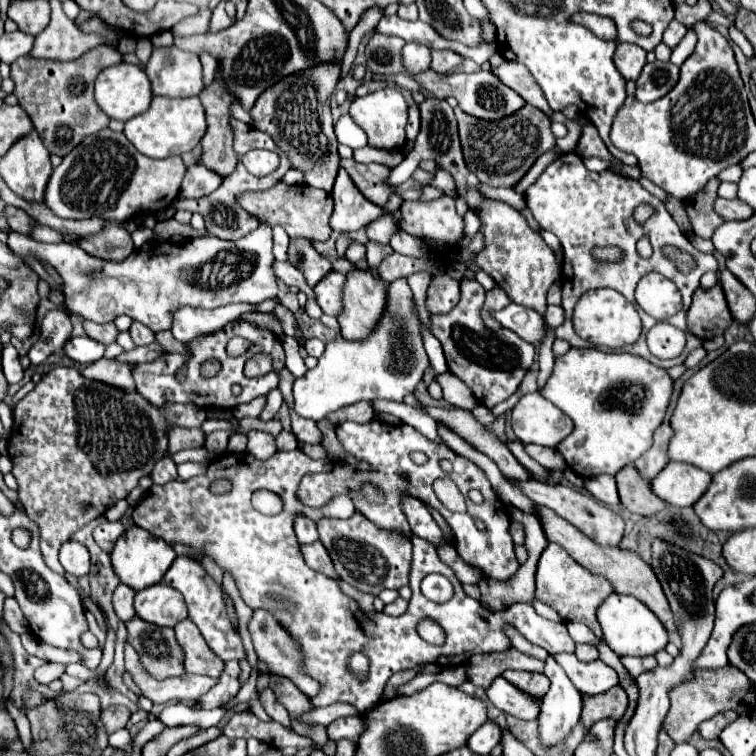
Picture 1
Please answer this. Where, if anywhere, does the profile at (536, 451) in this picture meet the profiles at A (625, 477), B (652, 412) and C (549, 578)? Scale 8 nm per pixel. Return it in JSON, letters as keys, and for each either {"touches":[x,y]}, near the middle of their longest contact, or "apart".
{"A":"apart","B":{"touches":[562,456]},"C":"apart"}

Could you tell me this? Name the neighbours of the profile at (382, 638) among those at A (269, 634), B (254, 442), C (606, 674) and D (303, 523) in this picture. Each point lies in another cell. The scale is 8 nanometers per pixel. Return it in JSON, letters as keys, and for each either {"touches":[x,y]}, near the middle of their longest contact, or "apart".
{"A":{"touches":[295,646]},"B":{"touches":[259,459]},"C":{"touches":[563,652]},"D":{"touches":[293,524]}}

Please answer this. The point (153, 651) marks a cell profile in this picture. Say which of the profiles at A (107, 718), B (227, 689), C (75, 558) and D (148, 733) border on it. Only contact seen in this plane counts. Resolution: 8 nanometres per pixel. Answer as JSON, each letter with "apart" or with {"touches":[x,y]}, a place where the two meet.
{"A":"apart","B":"apart","C":"apart","D":"apart"}

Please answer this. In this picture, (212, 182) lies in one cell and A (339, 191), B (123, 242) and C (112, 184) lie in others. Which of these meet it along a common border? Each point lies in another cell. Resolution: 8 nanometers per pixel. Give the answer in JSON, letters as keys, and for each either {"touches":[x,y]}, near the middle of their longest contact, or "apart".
{"A":"apart","B":"apart","C":{"touches":[181,181]}}

